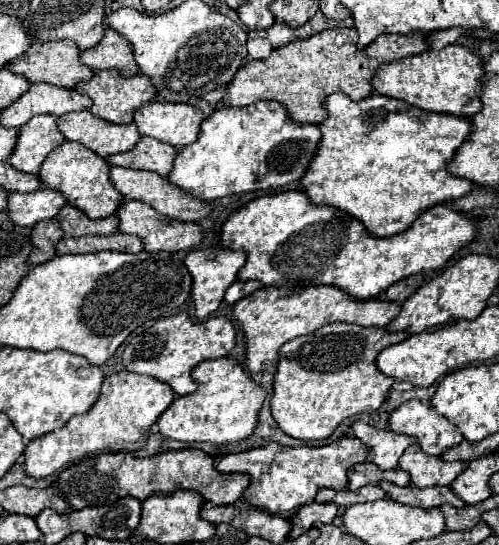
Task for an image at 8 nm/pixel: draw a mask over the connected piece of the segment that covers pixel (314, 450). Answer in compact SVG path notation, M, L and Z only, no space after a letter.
M342 437L336 443L322 447L284 447L278 443L270 443L266 447L248 449L244 453L232 453L218 461L218 469L222 473L248 473L250 485L244 491L246 503L252 507L264 509L268 513L282 513L294 507L302 507L312 503L316 491L322 487L344 489L348 487L348 469L356 463L364 463L368 459L368 449L356 437Z

